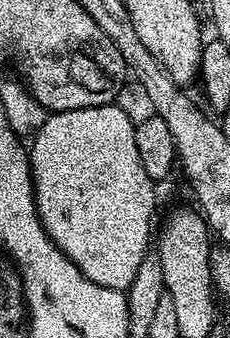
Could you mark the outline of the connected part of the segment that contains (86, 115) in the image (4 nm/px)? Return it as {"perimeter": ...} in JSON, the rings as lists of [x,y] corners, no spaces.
{"perimeter":[[[122,105],[90,106],[76,110],[56,110],[44,117],[29,142],[31,179],[35,185],[35,207],[44,232],[55,242],[56,248],[93,284],[126,292],[141,268],[141,260],[148,257],[147,245],[152,245],[151,217],[155,214],[156,183],[145,176],[145,167],[137,152],[135,125]]]}

